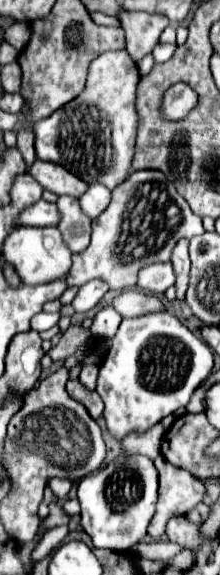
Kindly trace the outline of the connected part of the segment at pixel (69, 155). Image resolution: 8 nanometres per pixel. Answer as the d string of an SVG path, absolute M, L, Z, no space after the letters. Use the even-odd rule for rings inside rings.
M107 51L91 61L87 87L73 101L57 109L47 119L35 123L35 151L41 161L61 163L87 183L101 183L115 189L131 173L137 135L135 89L139 71L129 53Z

